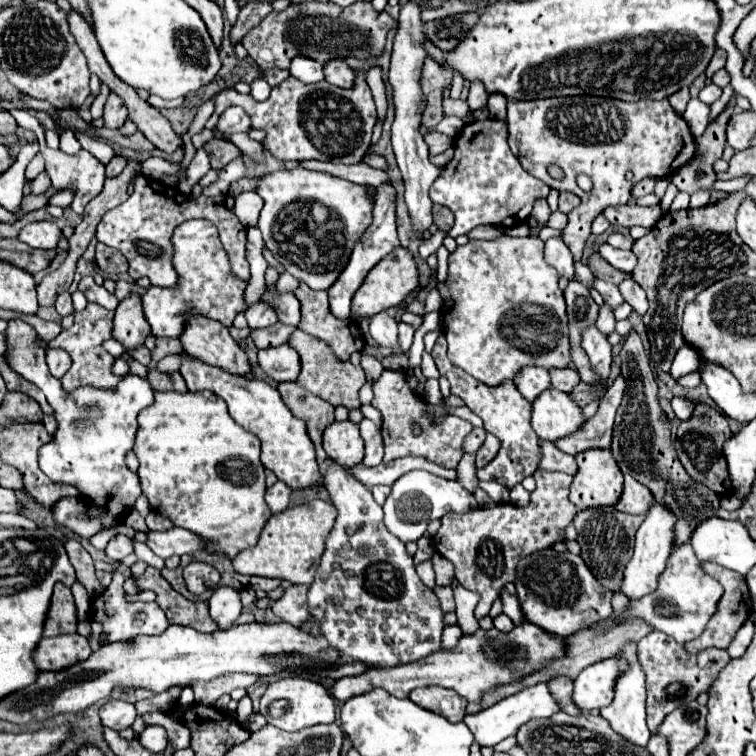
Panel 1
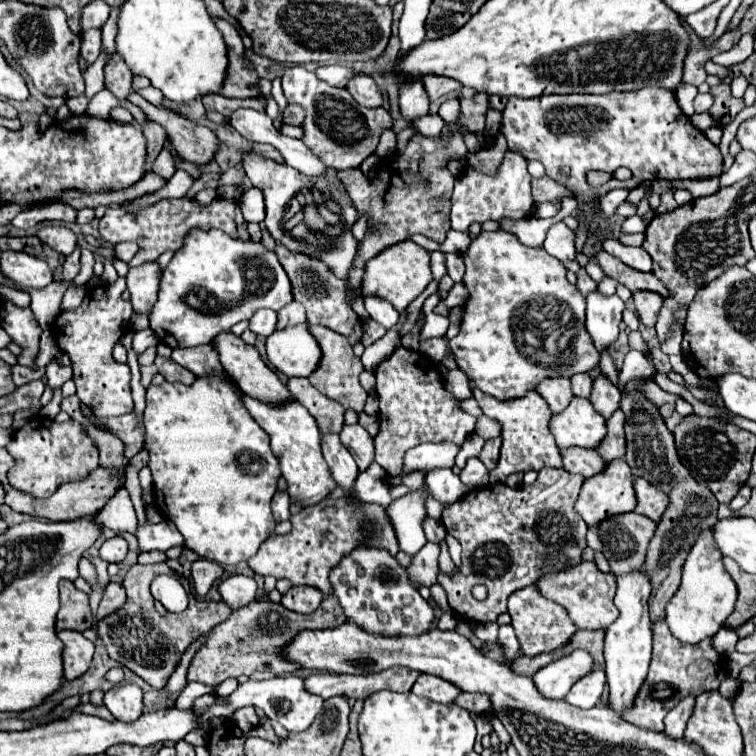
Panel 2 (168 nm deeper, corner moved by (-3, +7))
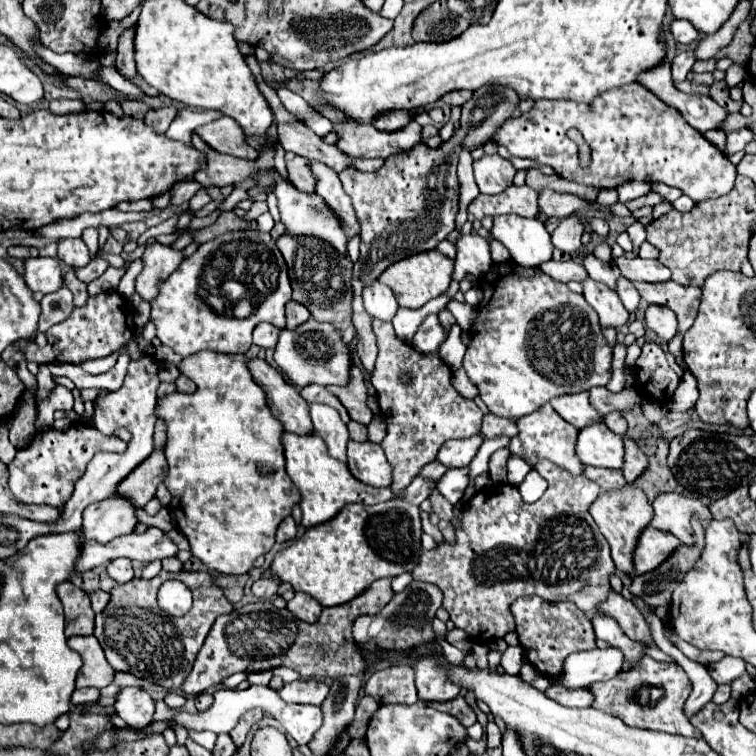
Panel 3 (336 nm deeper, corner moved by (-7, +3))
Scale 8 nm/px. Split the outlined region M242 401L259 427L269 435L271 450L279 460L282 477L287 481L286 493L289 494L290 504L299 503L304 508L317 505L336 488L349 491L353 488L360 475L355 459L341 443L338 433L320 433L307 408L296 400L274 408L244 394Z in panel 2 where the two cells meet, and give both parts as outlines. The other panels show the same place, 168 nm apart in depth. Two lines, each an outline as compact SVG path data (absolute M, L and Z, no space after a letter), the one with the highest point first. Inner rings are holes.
M242 394L242 401L259 427L269 435L271 450L279 460L282 477L287 481L286 493L289 494L290 504L299 503L304 508L317 505L338 488L325 458L322 457L320 446L322 433L307 408L296 400L285 402L285 405L281 405L280 408L274 408L244 394Z
M338 433L322 434L320 446L322 457L325 458L338 488L350 491L360 472L355 459L341 443Z

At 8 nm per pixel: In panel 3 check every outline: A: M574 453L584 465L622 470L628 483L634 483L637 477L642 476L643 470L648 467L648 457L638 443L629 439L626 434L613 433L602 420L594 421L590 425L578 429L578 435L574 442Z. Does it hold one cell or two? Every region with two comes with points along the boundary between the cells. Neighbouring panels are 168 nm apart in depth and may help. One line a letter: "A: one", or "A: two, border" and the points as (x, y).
A: two, border (622, 435), (623, 452), (622, 469)

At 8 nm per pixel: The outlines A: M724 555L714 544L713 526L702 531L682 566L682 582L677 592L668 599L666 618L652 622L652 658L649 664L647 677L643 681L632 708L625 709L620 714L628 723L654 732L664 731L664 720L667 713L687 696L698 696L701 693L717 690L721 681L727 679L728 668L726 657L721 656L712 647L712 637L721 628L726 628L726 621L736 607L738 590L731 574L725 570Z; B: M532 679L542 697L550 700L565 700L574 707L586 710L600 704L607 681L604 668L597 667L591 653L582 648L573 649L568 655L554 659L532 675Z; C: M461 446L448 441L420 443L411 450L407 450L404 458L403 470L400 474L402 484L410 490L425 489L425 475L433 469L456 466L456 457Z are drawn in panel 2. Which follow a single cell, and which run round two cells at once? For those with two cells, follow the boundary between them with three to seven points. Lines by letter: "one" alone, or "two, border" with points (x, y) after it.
A: two, border (665, 619), (669, 631), (683, 642), (692, 644), (707, 637), (711, 638)
B: two, border (597, 667), (581, 677), (564, 695), (564, 699)
C: two, border (427, 471), (423, 469), (411, 470), (400, 476)

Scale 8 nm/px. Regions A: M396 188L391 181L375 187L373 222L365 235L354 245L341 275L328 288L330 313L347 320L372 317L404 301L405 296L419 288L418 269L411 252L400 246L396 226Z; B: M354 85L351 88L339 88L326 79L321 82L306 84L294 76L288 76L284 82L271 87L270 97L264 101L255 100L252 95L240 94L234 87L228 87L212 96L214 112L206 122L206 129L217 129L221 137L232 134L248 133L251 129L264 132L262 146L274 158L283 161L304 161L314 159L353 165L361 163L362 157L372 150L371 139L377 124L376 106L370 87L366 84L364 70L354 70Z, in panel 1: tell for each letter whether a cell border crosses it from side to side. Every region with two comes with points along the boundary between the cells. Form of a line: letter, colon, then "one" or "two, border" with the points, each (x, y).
A: two, border (399, 246), (397, 245), (388, 252), (363, 278), (350, 302), (351, 314), (354, 317)
B: two, border (216, 126), (218, 117), (227, 108), (238, 106), (249, 117), (251, 128)

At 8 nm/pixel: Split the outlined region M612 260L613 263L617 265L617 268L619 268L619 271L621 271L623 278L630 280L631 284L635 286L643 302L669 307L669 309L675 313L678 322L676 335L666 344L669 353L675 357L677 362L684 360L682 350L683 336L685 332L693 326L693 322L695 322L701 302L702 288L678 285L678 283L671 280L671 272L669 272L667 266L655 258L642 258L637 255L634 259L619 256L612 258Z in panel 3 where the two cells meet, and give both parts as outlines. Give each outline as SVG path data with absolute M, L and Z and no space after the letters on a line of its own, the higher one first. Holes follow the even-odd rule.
M637 255L634 259L619 256L612 260L621 271L623 278L627 280L647 283L662 283L671 280L671 272L658 259L642 258Z
M669 280L662 283L630 281L643 302L669 307L676 315L678 327L676 335L667 342L669 353L679 362L684 360L682 342L685 332L693 326L700 306L702 288L678 285Z

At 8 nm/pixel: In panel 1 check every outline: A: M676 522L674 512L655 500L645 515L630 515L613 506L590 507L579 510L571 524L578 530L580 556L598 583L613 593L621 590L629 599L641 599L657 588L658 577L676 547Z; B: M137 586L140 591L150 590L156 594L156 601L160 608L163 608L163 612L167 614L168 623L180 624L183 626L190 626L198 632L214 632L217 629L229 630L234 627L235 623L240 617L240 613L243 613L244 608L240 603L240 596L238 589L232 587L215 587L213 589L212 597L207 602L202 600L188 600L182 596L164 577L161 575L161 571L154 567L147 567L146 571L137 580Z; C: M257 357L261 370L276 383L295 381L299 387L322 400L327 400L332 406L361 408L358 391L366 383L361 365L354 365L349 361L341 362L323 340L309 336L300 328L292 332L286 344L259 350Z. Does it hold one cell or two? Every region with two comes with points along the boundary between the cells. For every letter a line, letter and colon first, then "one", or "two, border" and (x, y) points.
A: two, border (645, 515), (635, 531), (632, 554), (623, 570), (620, 589)
B: two, border (207, 602), (208, 613), (218, 628)
C: two, border (286, 343), (295, 350), (299, 358), (300, 369), (296, 380)

